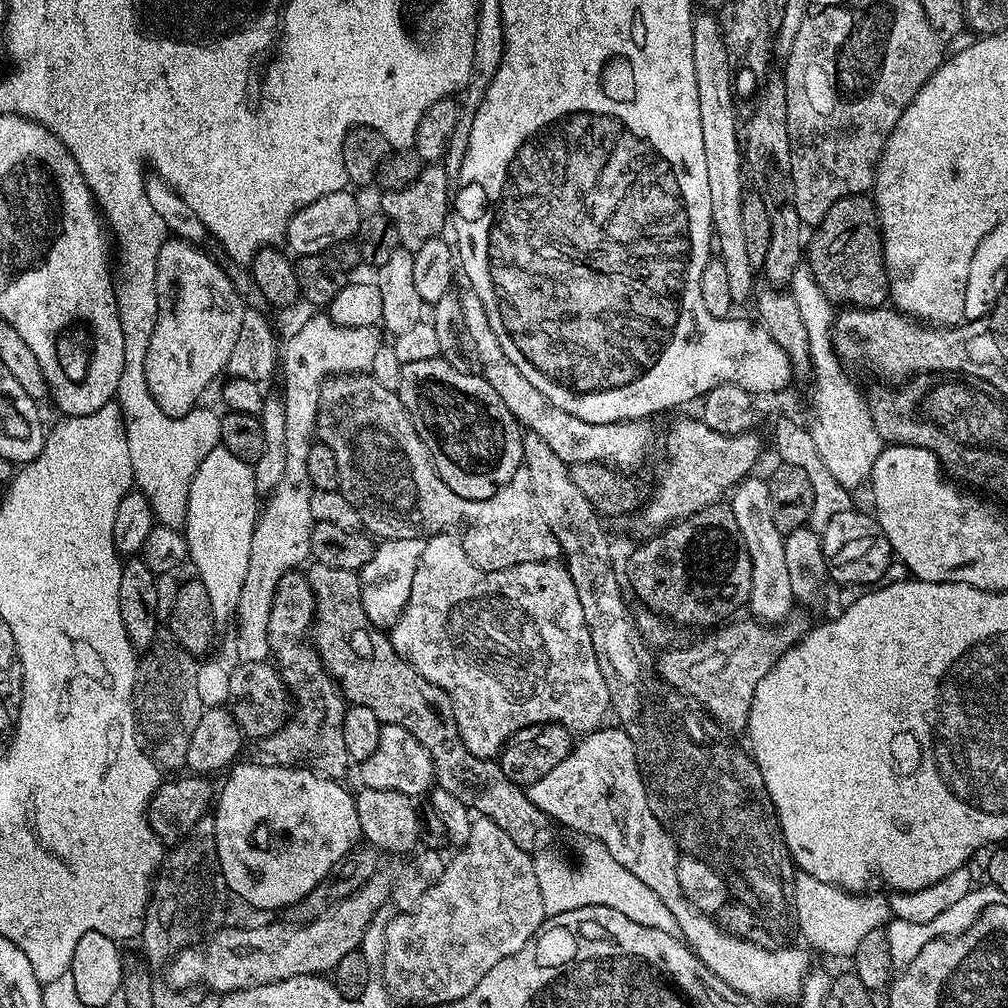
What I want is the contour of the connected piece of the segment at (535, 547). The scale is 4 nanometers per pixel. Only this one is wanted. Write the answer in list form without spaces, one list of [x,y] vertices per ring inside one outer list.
[[[343,375],[329,379],[321,387],[318,418],[316,419],[316,434],[319,443],[330,446],[330,450],[334,450],[334,459],[338,462],[338,478],[340,479],[338,491],[344,495],[346,502],[350,502],[350,506],[354,506],[354,510],[358,510],[361,525],[373,537],[385,540],[393,540],[394,538],[427,538],[429,536],[437,536],[439,532],[457,532],[464,545],[464,553],[484,572],[497,572],[503,568],[518,566],[522,562],[542,562],[543,560],[556,562],[561,559],[560,547],[554,538],[554,534],[550,534],[550,526],[546,526],[546,521],[542,519],[542,514],[538,514],[538,505],[534,503],[534,494],[530,490],[530,474],[526,474],[526,470],[523,467],[516,471],[514,478],[510,478],[510,482],[503,484],[494,495],[485,500],[471,500],[470,498],[462,498],[458,494],[454,494],[454,490],[450,490],[450,486],[446,486],[446,482],[442,482],[442,478],[438,474],[438,470],[434,466],[426,446],[422,442],[422,438],[418,438],[418,430],[414,430],[414,422],[410,422],[410,414],[406,414],[406,410],[402,406],[399,395],[396,392],[386,390],[386,386],[382,386],[378,381],[372,379],[371,375]]]

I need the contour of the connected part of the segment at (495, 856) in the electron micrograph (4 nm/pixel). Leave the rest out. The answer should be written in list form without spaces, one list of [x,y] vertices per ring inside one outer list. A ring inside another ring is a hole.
[[[477,815],[470,826],[470,842],[466,842],[459,849],[460,852],[453,860],[449,859],[444,865],[442,878],[422,898],[422,902],[413,912],[402,912],[393,915],[393,920],[384,928],[384,973],[382,979],[384,987],[388,990],[388,995],[393,1001],[401,1000],[404,1004],[436,1004],[443,1006],[446,1002],[454,1002],[458,998],[466,998],[482,978],[486,978],[486,973],[490,971],[497,962],[502,962],[510,954],[522,950],[526,942],[544,923],[546,915],[542,904],[542,894],[539,893],[538,879],[535,877],[535,866],[533,857],[529,853],[523,852],[518,846],[514,846],[510,834],[502,830],[495,822],[487,816]]]

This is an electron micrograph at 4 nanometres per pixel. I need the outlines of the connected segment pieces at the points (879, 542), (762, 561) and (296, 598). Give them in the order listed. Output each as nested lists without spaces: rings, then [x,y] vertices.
[[[845,510],[834,514],[822,530],[821,546],[824,547],[828,579],[833,585],[862,583],[874,586],[886,568],[894,562],[894,553],[886,534],[881,530],[875,515]]]
[[[756,474],[749,475],[740,481],[730,493],[730,507],[734,518],[738,521],[738,530],[742,534],[742,542],[746,542],[746,550],[750,554],[750,594],[746,605],[757,621],[764,626],[779,626],[789,619],[794,607],[794,599],[790,590],[789,570],[785,563],[785,533],[774,526],[774,510],[770,510],[770,490],[767,479],[759,480]]]
[[[303,571],[287,572],[274,590],[268,638],[274,649],[274,664],[280,673],[283,687],[289,697],[296,696],[296,709],[281,724],[273,736],[263,741],[265,757],[280,766],[309,768],[328,780],[340,780],[348,772],[350,761],[346,754],[346,741],[342,735],[342,722],[346,701],[340,685],[332,679],[320,661],[320,653],[311,643],[299,644],[300,632],[313,627],[316,614],[316,595]]]

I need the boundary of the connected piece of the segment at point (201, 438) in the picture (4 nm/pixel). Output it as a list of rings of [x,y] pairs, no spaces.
[[[148,324],[148,332],[144,328],[136,330],[122,330],[122,346],[124,347],[124,361],[122,362],[122,378],[118,378],[118,390],[114,397],[119,404],[124,419],[126,442],[128,443],[128,457],[132,467],[132,478],[135,487],[147,494],[152,506],[153,515],[157,521],[171,528],[183,529],[184,519],[188,513],[188,499],[190,498],[190,482],[206,454],[220,444],[220,416],[212,413],[205,406],[197,406],[187,416],[167,416],[154,402],[146,384],[146,352],[154,334],[156,324]]]

